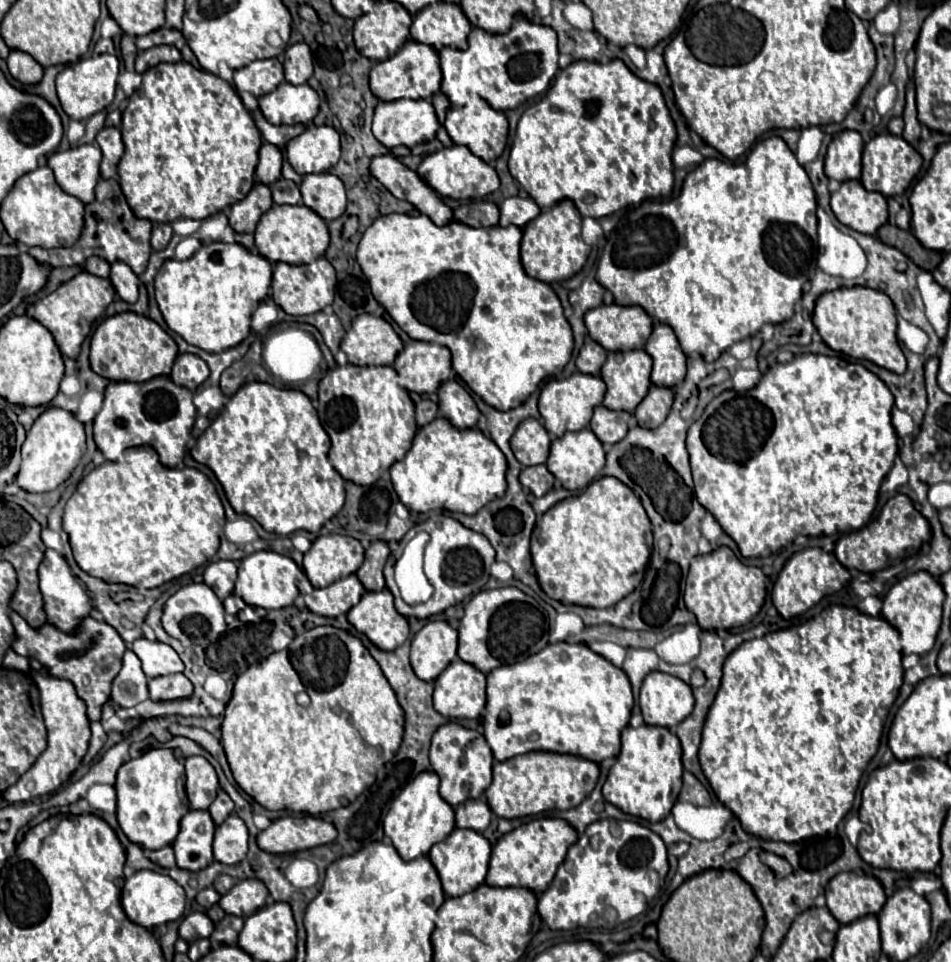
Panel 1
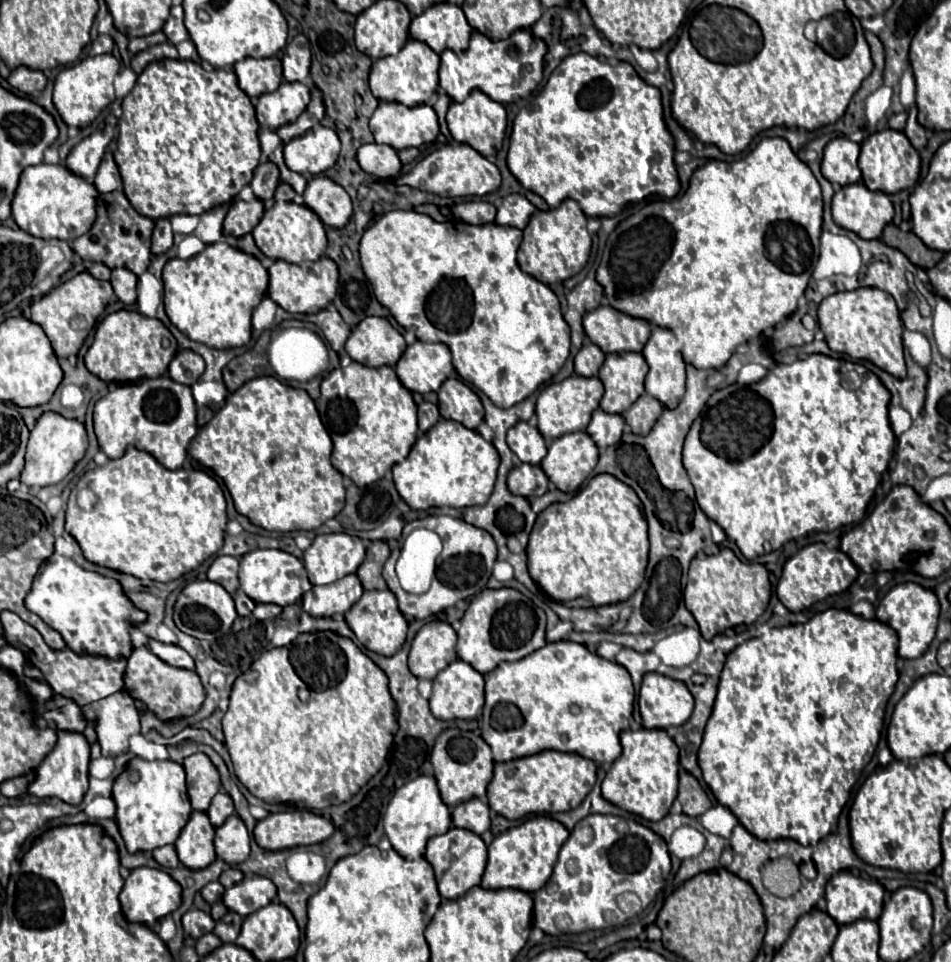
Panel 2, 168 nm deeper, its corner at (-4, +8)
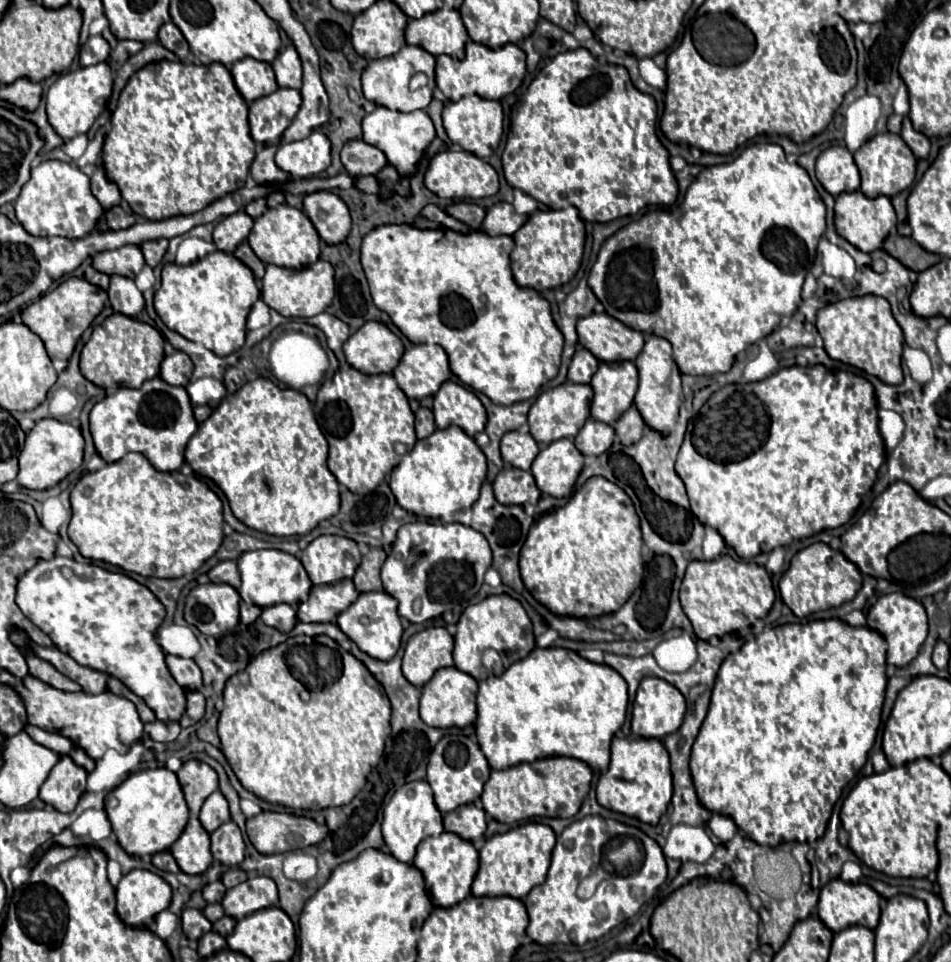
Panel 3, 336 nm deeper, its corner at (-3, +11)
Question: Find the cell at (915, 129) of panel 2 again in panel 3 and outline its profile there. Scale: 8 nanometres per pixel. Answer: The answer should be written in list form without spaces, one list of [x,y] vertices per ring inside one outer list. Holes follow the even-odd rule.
[[[909,116],[903,118],[903,130],[901,130],[901,138],[907,142],[907,146],[913,150],[913,154],[917,158],[927,158],[929,154],[929,138],[921,132],[917,132],[913,128],[913,124],[909,124]]]

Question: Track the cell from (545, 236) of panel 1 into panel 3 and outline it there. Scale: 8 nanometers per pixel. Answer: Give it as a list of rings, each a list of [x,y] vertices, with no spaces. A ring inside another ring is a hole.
[[[573,206],[565,210],[533,212],[513,238],[515,248],[511,252],[511,268],[519,286],[529,286],[537,292],[543,292],[547,288],[559,288],[561,284],[569,282],[579,270],[585,246],[585,224]]]

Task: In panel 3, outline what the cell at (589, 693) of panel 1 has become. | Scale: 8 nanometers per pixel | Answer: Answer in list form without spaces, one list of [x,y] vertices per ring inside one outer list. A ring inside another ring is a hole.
[[[535,648],[529,656],[513,662],[501,676],[489,674],[481,680],[477,694],[477,742],[493,770],[503,770],[521,762],[535,762],[549,756],[569,756],[587,762],[593,770],[607,770],[611,740],[627,716],[629,692],[619,672],[607,664],[589,662],[573,650]]]

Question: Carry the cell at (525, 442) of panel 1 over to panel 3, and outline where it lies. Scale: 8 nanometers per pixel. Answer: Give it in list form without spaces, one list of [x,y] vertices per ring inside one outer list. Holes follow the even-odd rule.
[[[513,430],[501,438],[501,456],[505,462],[513,464],[515,468],[529,470],[537,454],[539,446],[529,432]]]

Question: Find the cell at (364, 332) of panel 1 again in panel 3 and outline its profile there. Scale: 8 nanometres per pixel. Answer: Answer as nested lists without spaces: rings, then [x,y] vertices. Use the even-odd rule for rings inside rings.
[[[369,320],[345,342],[347,362],[363,374],[393,372],[403,356],[403,342],[381,322]]]

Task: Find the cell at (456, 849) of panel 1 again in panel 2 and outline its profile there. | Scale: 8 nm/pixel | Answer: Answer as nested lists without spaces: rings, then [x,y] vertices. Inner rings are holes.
[[[450,827],[448,833],[432,837],[426,845],[424,857],[434,869],[434,877],[436,877],[440,895],[444,899],[458,899],[474,885],[480,885],[480,879],[482,879],[484,867],[486,867],[486,853],[488,853],[488,849],[486,849],[484,841],[466,829]]]

